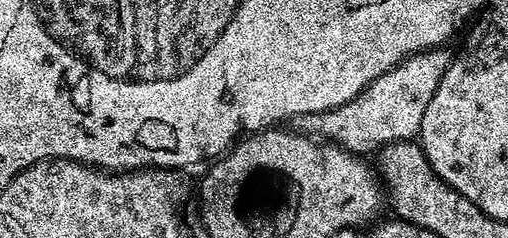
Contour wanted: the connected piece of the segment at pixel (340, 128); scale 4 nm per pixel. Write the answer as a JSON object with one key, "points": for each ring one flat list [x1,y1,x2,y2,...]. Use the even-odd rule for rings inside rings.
{"points":[[430,49,409,55,402,63,396,63,390,71,383,73,383,77,371,81,371,85,351,97,351,101,335,109,298,115,296,130,336,143,362,157,368,156,368,151,376,153,390,143,416,140,421,133,423,113,427,113,427,104,431,102,431,97,435,97,435,89,439,89,439,81,449,67,450,58,450,52,445,52,445,49]]}

